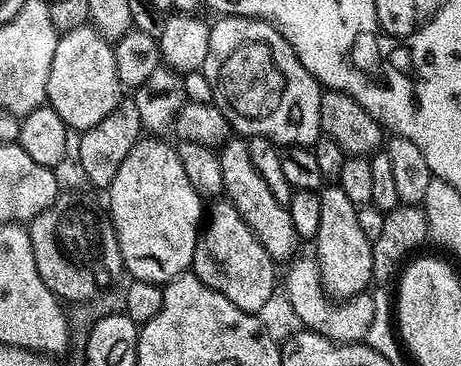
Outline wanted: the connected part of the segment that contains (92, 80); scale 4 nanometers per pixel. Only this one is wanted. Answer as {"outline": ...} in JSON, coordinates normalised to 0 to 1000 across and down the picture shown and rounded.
{"outline":[[[197,71],[137,90],[121,115],[117,169],[108,169],[100,257],[102,292],[115,295],[150,352],[176,363],[221,333],[221,322],[254,295],[265,270],[265,232],[247,180],[245,123]]]}

